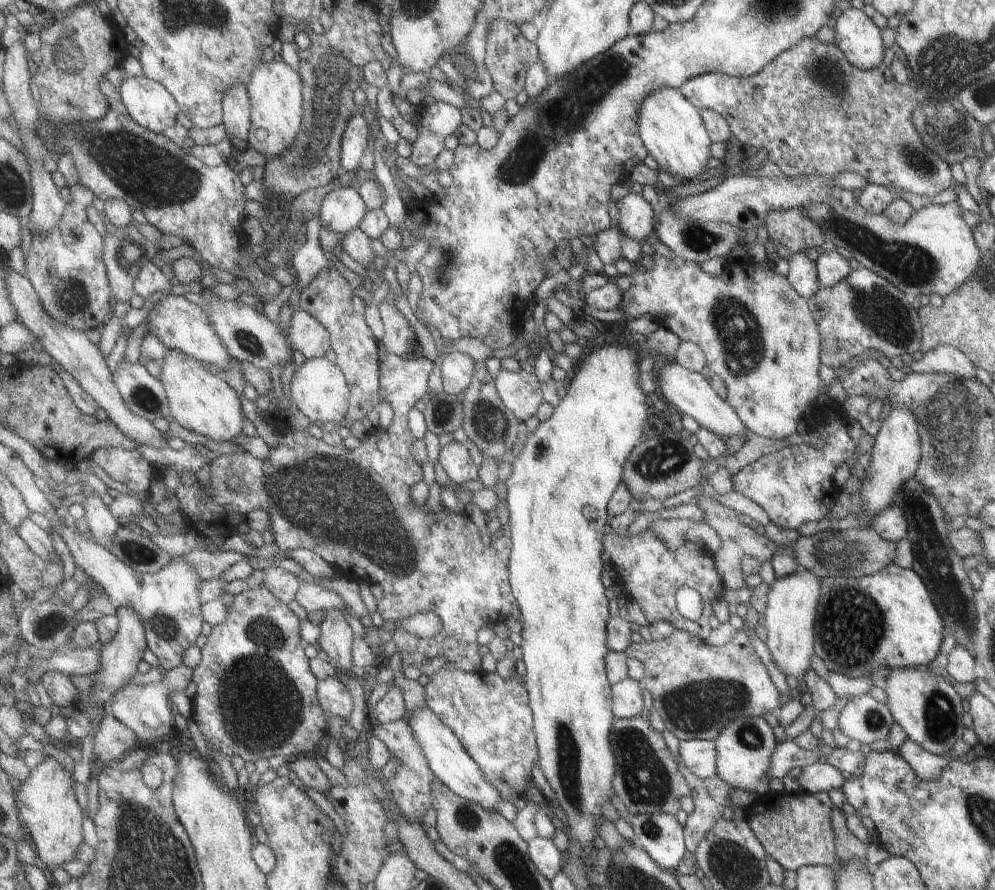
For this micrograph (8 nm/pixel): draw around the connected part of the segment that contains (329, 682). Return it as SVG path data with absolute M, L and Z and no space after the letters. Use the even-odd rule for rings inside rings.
M338 677L325 678L319 682L318 700L329 716L350 719L349 716L353 712L353 696Z

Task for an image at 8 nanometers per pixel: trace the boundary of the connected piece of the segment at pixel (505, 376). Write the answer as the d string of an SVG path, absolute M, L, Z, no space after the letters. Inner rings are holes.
M521 369L517 372L501 370L496 376L495 384L501 400L515 419L522 423L534 416L535 408L543 403L539 382L535 378L531 372Z

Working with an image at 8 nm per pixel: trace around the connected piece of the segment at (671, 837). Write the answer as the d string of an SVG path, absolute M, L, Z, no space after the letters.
M640 813L633 815L629 826L634 834L633 845L641 848L656 866L673 872L675 866L686 854L683 830L681 824L676 820L676 816L666 813Z

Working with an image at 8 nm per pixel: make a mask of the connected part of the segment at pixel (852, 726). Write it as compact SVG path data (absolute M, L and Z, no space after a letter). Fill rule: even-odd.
M867 693L847 701L837 718L839 731L847 740L867 745L886 739L893 721L887 706Z

